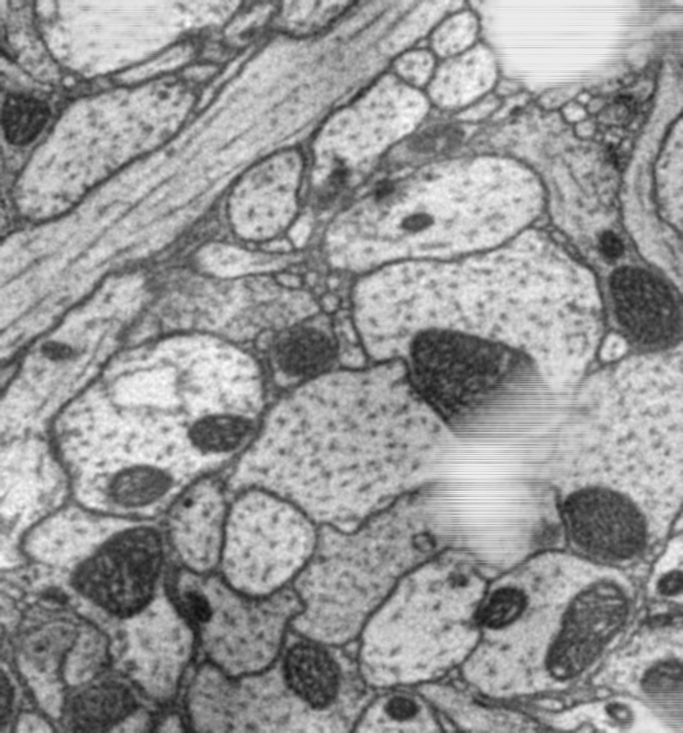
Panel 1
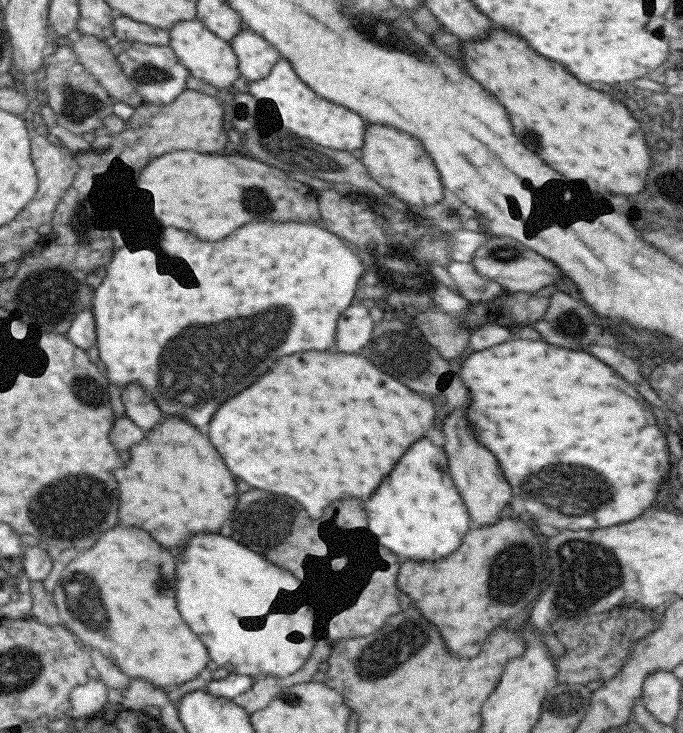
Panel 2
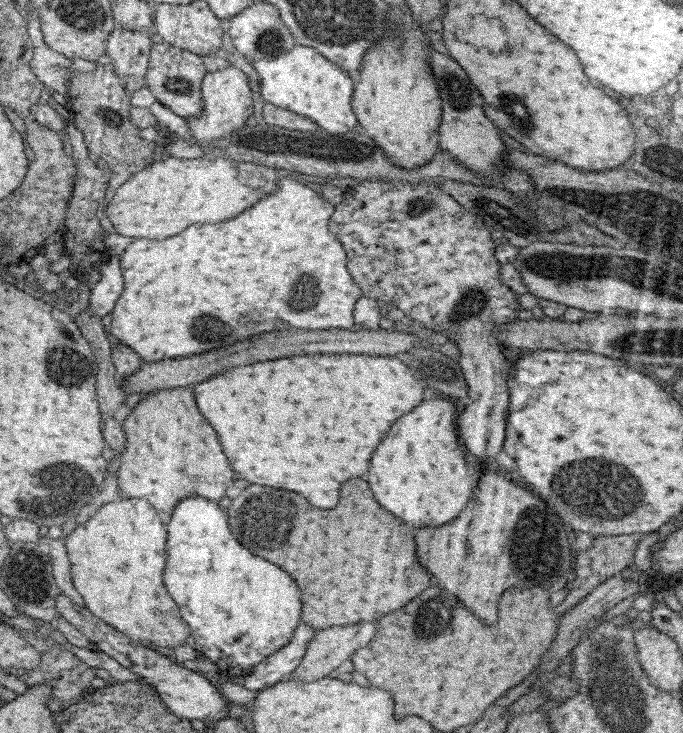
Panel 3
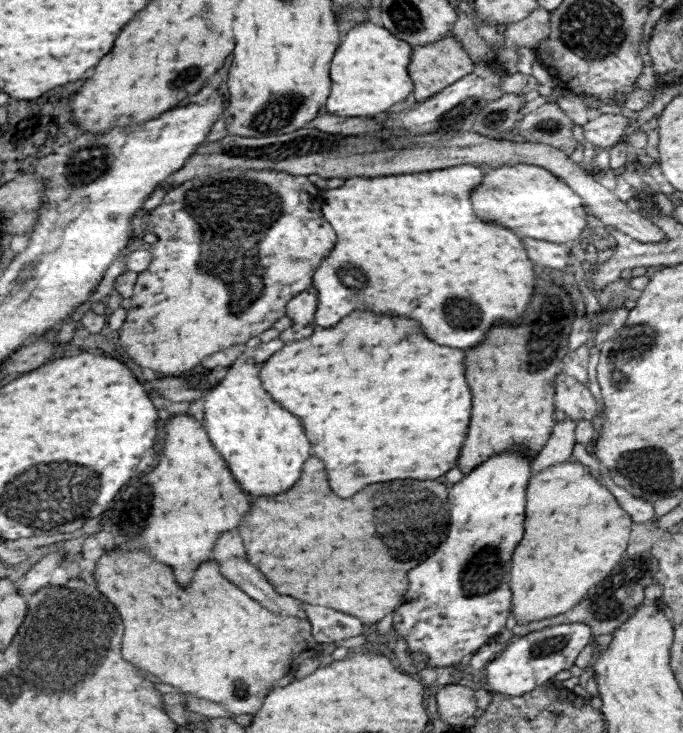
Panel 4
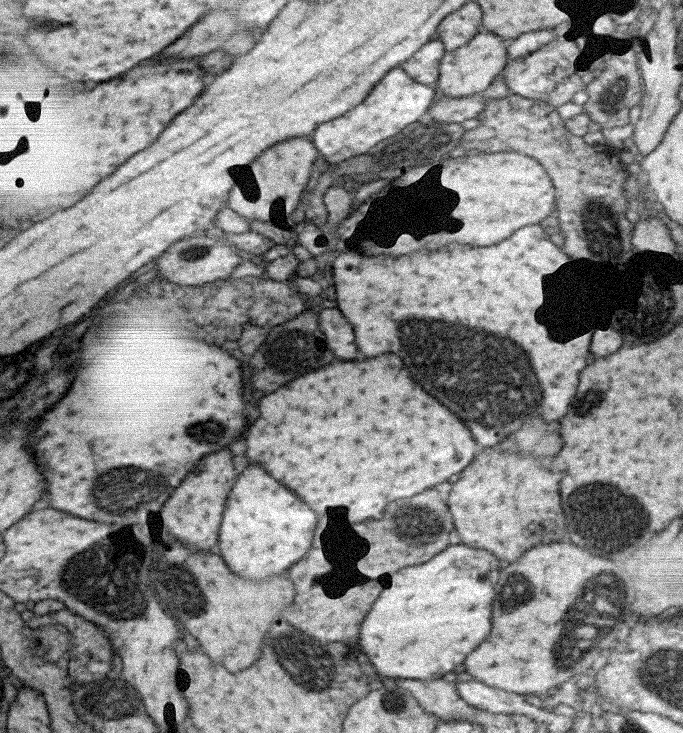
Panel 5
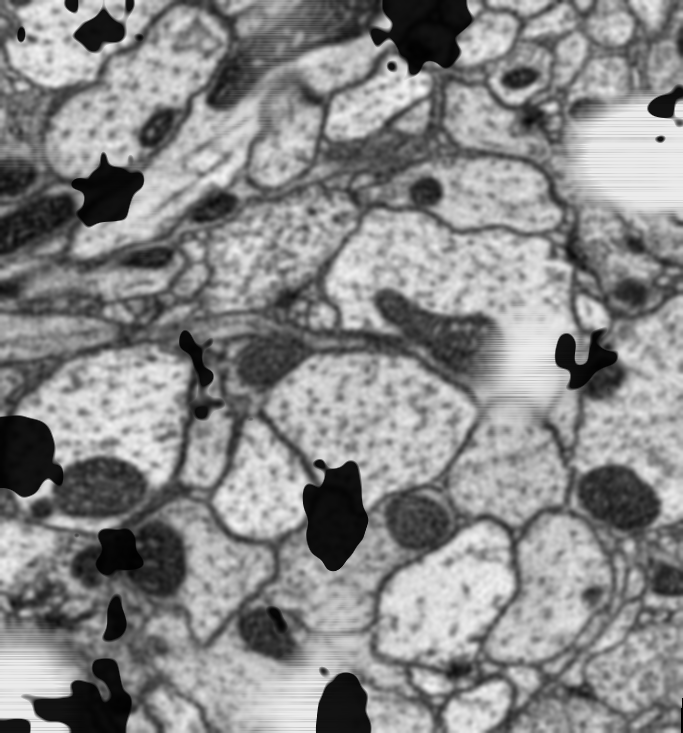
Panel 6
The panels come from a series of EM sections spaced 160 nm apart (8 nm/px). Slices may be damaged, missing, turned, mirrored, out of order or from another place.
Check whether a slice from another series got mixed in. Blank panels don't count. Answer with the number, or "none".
none

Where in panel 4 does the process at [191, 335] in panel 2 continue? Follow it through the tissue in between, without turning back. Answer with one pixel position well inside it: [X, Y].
[409, 246]

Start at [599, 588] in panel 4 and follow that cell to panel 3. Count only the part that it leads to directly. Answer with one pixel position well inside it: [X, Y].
[26, 577]

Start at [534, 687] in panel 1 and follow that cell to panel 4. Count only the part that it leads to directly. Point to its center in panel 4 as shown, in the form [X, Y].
[576, 533]

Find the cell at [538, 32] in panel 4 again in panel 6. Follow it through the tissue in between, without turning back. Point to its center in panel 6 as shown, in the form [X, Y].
[569, 54]

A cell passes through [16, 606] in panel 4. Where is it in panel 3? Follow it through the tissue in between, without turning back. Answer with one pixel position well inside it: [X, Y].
[660, 656]

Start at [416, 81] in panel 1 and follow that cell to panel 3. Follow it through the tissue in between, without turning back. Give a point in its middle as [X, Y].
[258, 34]

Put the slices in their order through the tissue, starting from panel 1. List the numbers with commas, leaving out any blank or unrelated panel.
1, 5, 2, 6, 3, 4

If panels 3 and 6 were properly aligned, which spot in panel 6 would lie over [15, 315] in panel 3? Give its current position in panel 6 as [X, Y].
[667, 315]

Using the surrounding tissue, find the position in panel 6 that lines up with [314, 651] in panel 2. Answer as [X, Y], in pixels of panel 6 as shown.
[368, 651]

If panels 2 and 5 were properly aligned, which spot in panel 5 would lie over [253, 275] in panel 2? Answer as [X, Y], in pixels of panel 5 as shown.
[429, 275]

